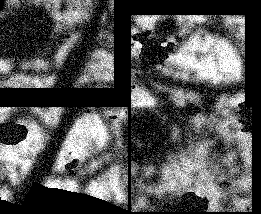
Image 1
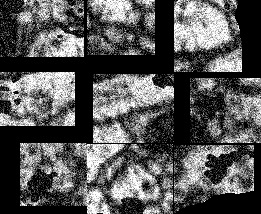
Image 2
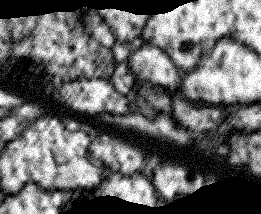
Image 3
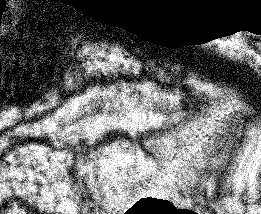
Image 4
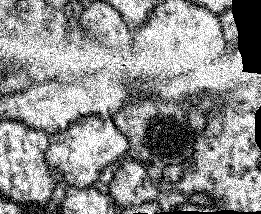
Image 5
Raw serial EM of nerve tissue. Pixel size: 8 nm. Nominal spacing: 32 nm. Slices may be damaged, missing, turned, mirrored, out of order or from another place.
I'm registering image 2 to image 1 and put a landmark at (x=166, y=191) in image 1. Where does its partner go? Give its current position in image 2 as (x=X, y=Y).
(x=189, y=182)

